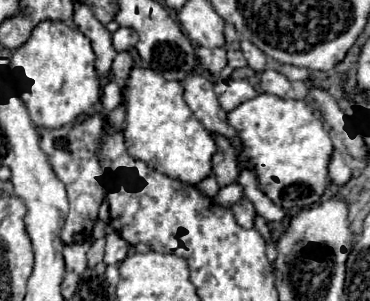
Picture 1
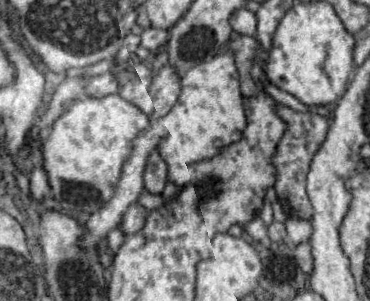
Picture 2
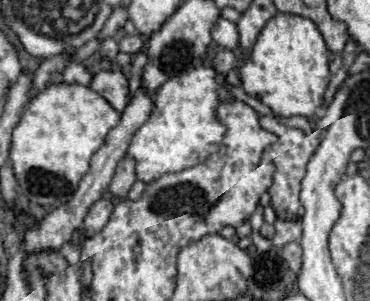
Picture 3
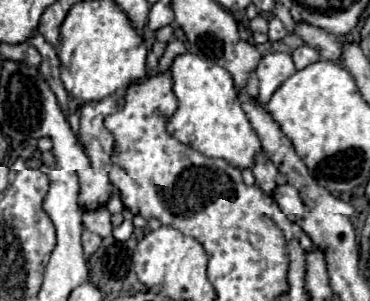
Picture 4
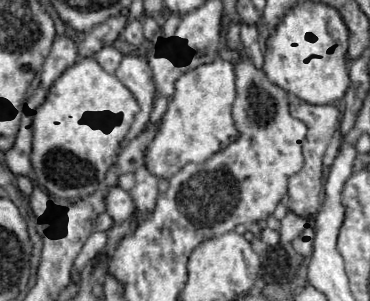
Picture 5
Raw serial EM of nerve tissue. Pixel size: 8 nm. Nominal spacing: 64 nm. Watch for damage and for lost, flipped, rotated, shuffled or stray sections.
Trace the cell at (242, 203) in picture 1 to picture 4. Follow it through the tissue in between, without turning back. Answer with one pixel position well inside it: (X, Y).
(285, 197)

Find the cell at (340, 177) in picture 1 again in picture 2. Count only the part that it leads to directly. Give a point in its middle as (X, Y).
(39, 182)

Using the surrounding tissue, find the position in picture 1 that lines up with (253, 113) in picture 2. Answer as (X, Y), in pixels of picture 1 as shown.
(117, 130)

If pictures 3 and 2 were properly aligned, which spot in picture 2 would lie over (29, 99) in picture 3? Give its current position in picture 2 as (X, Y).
(59, 108)

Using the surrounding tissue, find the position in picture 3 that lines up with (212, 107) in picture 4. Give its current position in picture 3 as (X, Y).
(173, 123)

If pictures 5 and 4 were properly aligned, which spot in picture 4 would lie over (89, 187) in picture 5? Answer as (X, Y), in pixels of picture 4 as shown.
(321, 182)

